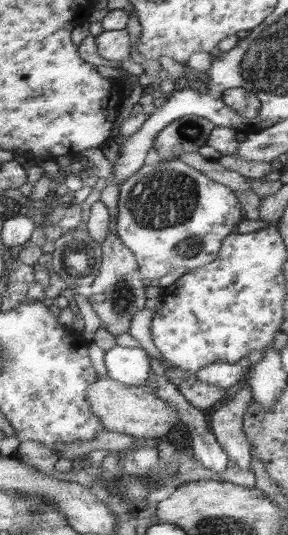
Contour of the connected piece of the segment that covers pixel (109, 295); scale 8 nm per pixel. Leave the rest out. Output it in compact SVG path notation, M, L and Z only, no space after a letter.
M117 233L108 234L101 247L103 249L103 264L100 268L100 275L91 285L93 294L89 300L110 335L115 337L124 333L128 334L134 315L146 308L146 301L148 301L146 298L147 281L140 271L136 255Z

